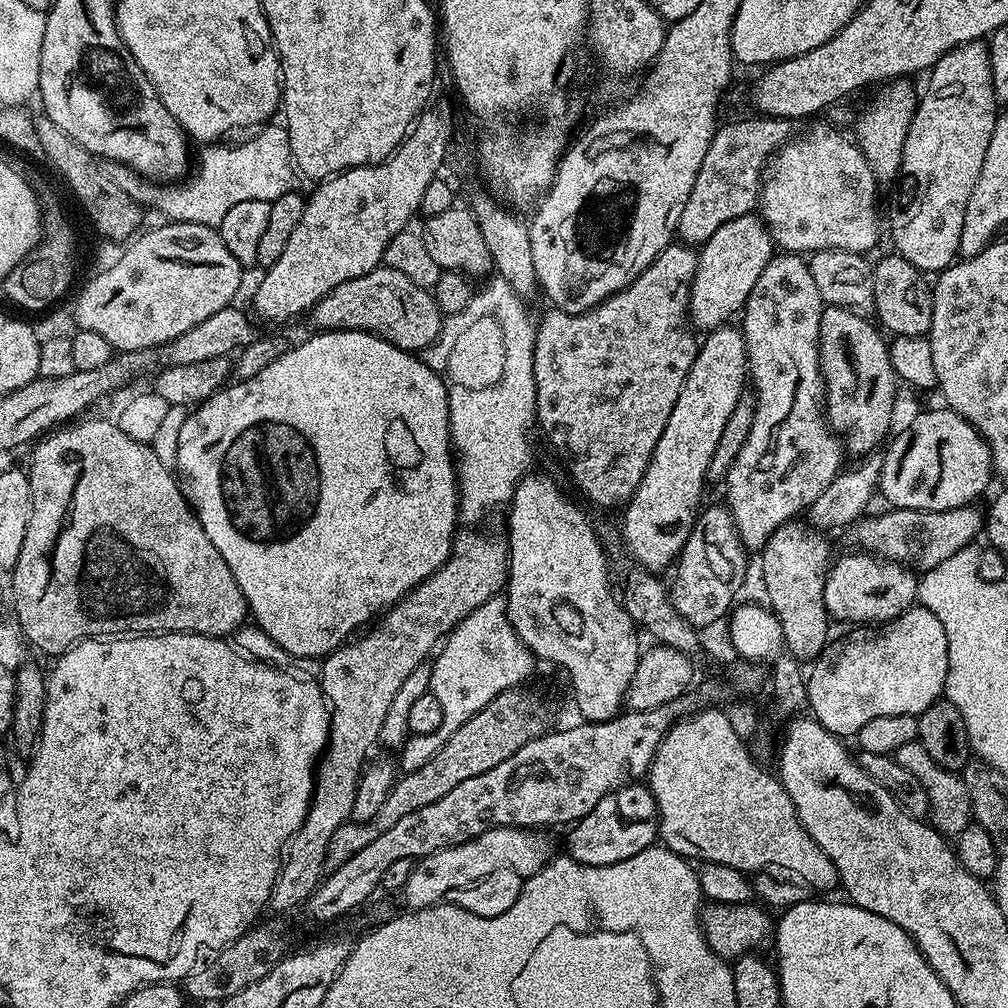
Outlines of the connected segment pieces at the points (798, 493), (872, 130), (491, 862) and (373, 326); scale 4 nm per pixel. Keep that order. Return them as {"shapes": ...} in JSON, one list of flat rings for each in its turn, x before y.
{"shapes":[[[776,254,766,270,758,274,758,282,754,282,754,290,750,290,750,298,742,309,744,349,748,352,751,383,752,380,756,383,756,413,754,426,750,426,750,438,746,438,746,446,738,450,738,458,734,458,734,466,730,466,726,477,726,507,734,518,741,544,748,550,763,549,783,524,799,517,796,515,811,506,818,494,822,494,822,490,826,490,842,471,840,463,846,452,841,441,830,431,822,407,824,378,820,375,820,316,825,307,818,286,814,286,807,259,800,254]],[[908,78,887,81,879,89,881,92,861,110,860,117,856,120,855,143,866,162,870,162,877,181,895,181,899,177,902,146,906,142,906,134,910,130,910,122,914,118,918,103,918,92,917,89,912,89,912,83]],[[490,826,478,838,462,842,453,848,444,848,441,852,435,852,429,856,421,856,412,865,412,872,406,878,402,889,404,900,408,903,409,909,432,908,435,904,441,903,445,899,447,892,452,892,455,888,468,888,471,884,476,884,479,880,485,880,488,884,493,884,497,888,496,901,490,908,491,915,497,916,509,908,518,898,521,886,524,881,531,878,538,870,542,870,554,856,552,850,552,840,547,831,535,828,497,828]],[[381,266,362,274,362,278,350,278,342,286,334,286,310,309,313,329,358,330,372,332,386,342,413,354,423,353,440,337,442,313,431,291,422,286,414,286,410,278,398,274,398,270]]]}

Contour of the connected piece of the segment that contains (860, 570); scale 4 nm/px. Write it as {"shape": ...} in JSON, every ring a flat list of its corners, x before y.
{"shape":[[859,555,844,556,837,564,835,561,824,577,824,605,833,621,883,626,917,603,918,576,913,569,881,560,879,556]]}

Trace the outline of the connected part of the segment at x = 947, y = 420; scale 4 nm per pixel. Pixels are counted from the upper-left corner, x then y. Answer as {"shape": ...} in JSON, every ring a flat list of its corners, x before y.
{"shape":[[939,407,918,413,883,449,878,492,884,495,885,505,931,512,954,510,976,502,988,483,993,483,992,455,980,431,951,408]]}

